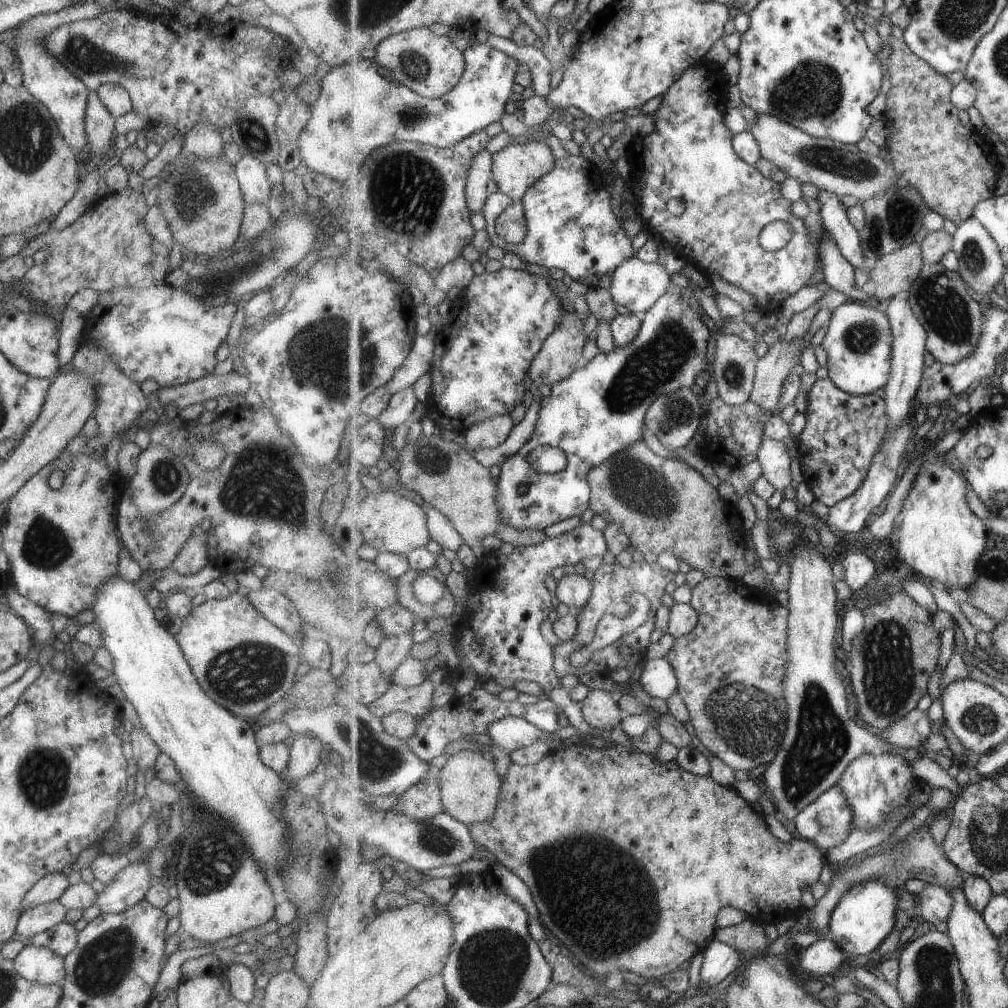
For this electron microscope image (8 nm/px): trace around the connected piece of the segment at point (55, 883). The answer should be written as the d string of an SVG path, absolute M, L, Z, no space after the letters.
M62 872L46 874L22 898L22 912L26 912L28 908L34 908L34 906L40 906L40 904L58 901L68 886L71 886L70 882Z

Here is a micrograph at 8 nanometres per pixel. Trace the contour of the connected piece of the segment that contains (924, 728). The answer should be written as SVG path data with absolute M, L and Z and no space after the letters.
M914 710L904 720L896 722L888 730L879 732L890 744L900 748L923 748L926 740L934 733L934 722L929 711Z

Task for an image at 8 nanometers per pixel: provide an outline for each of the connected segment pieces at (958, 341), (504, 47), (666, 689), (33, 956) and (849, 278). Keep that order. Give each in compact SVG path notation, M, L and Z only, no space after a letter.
M942 262L926 263L922 274L914 282L913 291L907 294L916 316L928 330L927 348L937 361L958 364L976 352L986 320L980 302L972 298L960 271L950 271Z
M490 33L488 43L514 58L518 58L521 63L529 64L533 70L534 84L536 94L547 97L554 88L552 87L553 64L542 49L534 47L534 45L519 46L510 38L504 38L500 35Z
M656 658L644 664L643 688L652 696L668 701L679 691L679 677L670 658Z
M25 944L24 949L12 962L14 962L14 970L26 982L36 982L44 986L50 986L50 984L62 986L64 983L64 960L48 948Z
M826 231L826 236L822 240L822 259L826 266L826 281L833 288L844 294L848 294L850 300L868 301L872 297L855 284L854 274L856 267L845 258L840 250L840 244L836 238Z

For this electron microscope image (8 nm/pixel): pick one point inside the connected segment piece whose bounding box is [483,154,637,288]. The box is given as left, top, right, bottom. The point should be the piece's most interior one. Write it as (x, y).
(572, 225)

